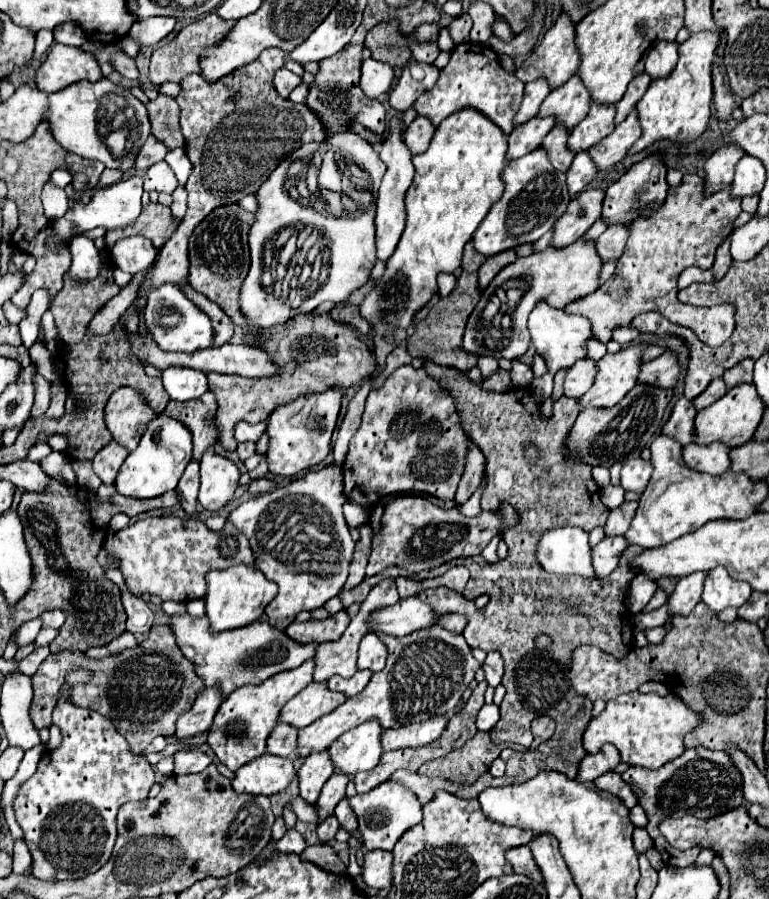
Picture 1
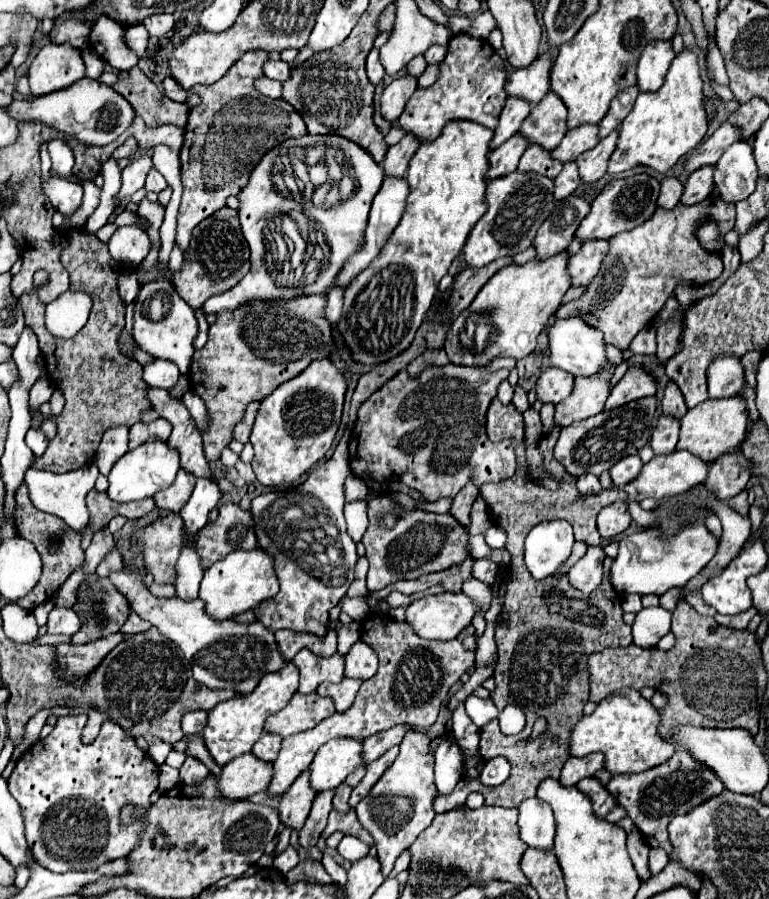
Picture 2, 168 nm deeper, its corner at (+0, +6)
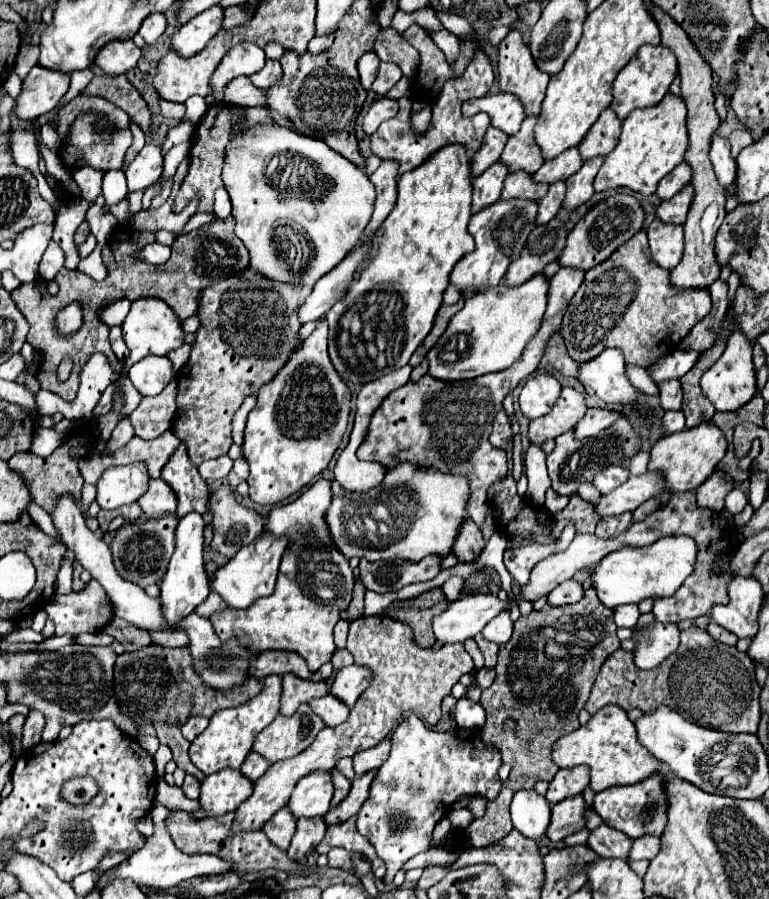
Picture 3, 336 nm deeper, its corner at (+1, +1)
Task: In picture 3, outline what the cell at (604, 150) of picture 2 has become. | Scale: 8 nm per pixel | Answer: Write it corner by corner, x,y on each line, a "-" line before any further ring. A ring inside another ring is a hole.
594,157
590,161
586,161
580,171
576,171
574,175
570,175
566,179
566,185
568,185
566,199
564,199
566,209
576,209
578,205
586,203
594,195
592,183
594,183
594,177
596,177
598,169
602,167
602,163
604,163
604,157

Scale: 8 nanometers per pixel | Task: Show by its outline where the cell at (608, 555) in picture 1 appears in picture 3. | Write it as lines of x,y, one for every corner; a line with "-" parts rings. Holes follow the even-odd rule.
568,579
552,589
552,593
548,595
548,603
550,605
568,605
568,603
576,603
582,595
584,595
582,583

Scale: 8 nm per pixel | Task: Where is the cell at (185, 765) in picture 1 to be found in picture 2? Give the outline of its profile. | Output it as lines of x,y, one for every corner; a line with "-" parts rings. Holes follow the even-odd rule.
187,758
181,768
181,784
199,784
209,776
209,770
195,758

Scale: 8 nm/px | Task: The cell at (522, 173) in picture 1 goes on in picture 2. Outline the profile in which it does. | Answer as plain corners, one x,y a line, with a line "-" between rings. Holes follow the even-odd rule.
511,172
511,176
503,176
487,184
485,204
487,212
475,224
463,246
463,262
469,268
481,268
497,258
515,256
533,244
537,228
555,206
553,180
545,176
523,176
521,172

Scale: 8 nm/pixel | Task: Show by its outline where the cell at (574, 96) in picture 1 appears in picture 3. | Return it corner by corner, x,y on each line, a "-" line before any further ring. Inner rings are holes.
540,115
526,117
522,129
508,139
500,161
506,163
510,171
524,169
528,173
536,173
542,167
544,163
542,149
538,149
538,143
534,141
534,125
538,125
538,121

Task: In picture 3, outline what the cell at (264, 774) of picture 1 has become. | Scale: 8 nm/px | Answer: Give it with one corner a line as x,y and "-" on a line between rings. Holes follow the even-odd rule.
222,769
218,773
212,773
202,781
202,813
194,813
194,817
226,815
238,809
238,805
246,801
252,791
254,783
236,769

